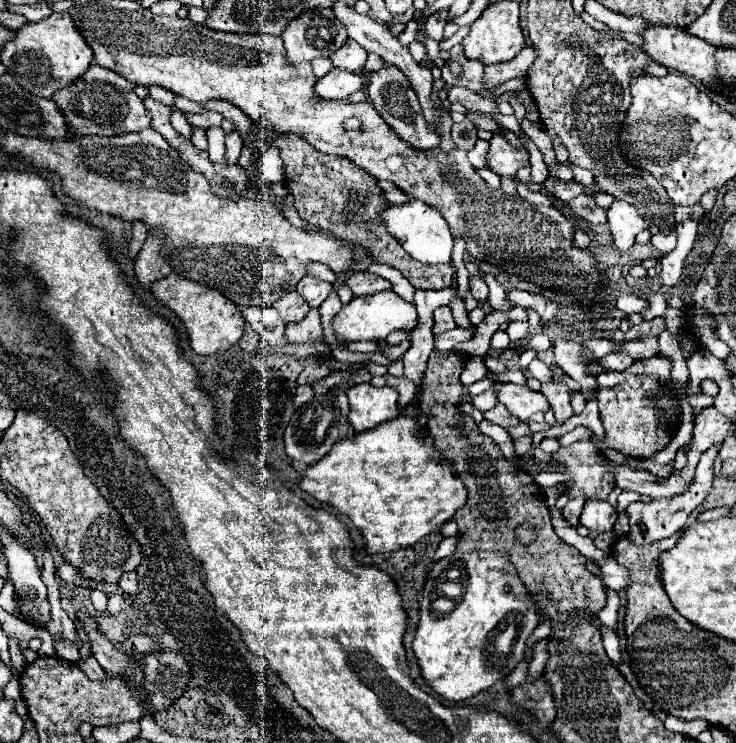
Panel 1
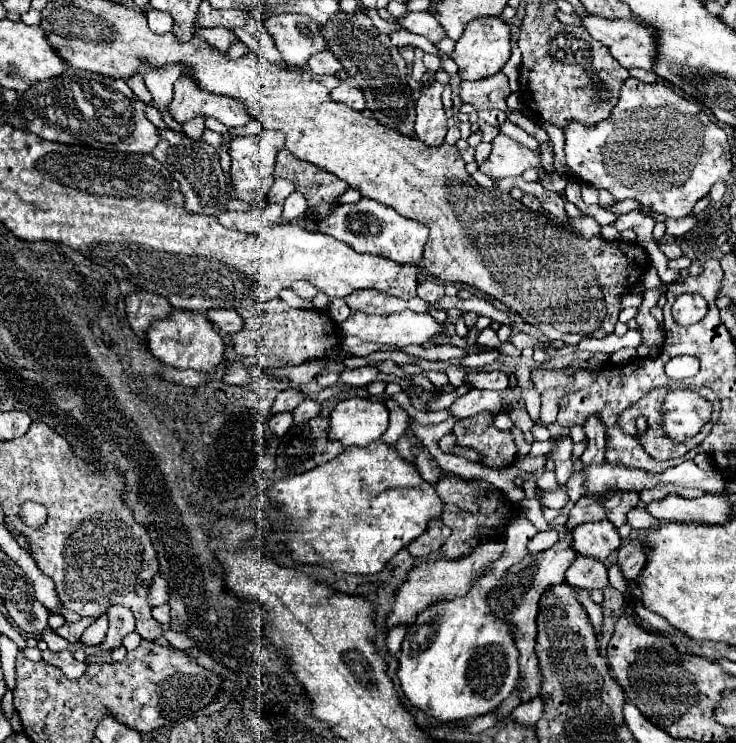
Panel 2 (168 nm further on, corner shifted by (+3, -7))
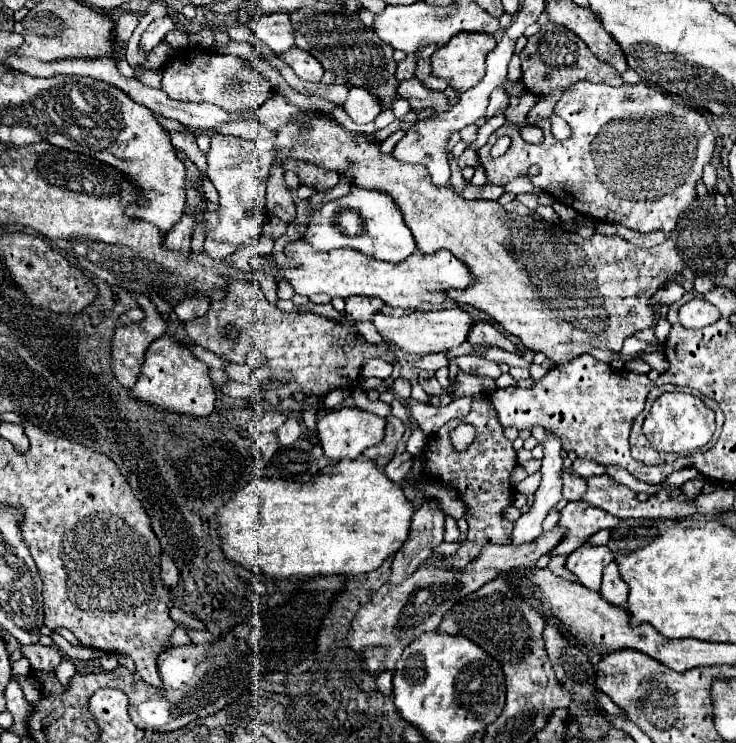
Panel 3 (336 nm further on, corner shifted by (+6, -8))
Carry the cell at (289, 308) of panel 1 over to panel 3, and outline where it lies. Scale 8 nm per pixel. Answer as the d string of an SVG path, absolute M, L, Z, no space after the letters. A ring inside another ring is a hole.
M256 281L230 284L228 298L212 302L206 316L188 322L184 328L190 340L198 346L232 364L248 364L252 368L252 376L260 384L260 400L276 406L278 412L304 412L320 404L328 392L356 386L360 380L360 370L370 358L382 358L390 364L398 362L388 344L370 344L362 336L352 334L352 330L342 322L316 314L278 310L277 306L266 300ZM226 324L238 328L238 340L228 340L222 336L222 328ZM298 392L306 396L304 404L294 400L294 394Z

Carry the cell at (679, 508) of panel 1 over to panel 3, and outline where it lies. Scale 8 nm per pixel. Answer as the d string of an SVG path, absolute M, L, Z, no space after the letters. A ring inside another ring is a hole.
M610 562L604 568L604 578L602 578L602 586L600 586L600 596L604 596L604 600L608 600L608 604L612 606L624 606L626 598L628 598L628 584L620 578L618 566L616 562Z

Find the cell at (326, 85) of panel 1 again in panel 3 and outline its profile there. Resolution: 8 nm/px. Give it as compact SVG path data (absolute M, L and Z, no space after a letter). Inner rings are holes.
M352 88L348 94L348 100L344 104L346 114L356 122L356 124L368 124L372 122L384 108L382 108L382 100L378 100L378 96L370 94L364 88Z

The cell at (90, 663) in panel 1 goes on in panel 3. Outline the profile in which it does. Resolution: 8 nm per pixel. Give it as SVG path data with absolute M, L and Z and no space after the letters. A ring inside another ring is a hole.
M42 644L20 646L20 654L30 660L30 666L34 670L40 670L40 672L52 672L62 660L62 654L54 646L46 648Z

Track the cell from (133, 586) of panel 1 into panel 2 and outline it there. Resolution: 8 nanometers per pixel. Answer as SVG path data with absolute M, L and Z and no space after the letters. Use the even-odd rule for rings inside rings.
M155 575L155 579L151 581L147 599L149 599L149 605L153 605L153 607L163 605L167 601L167 583L165 583L165 579L161 575Z

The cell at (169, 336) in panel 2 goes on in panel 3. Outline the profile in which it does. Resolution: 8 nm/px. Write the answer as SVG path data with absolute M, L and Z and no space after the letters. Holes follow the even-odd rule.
M162 336L150 344L138 382L130 388L130 396L146 404L158 406L164 412L176 412L196 418L210 416L216 400L208 366L194 358L194 354L188 348L184 348L170 336Z

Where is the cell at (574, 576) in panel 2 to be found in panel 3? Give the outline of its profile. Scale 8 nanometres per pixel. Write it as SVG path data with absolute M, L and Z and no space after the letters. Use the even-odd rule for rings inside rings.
M552 556L552 560L550 560L550 564L548 564L548 568L556 574L556 576L560 576L560 578L566 578L566 580L574 580L574 576L564 568L564 564L566 564L566 556Z

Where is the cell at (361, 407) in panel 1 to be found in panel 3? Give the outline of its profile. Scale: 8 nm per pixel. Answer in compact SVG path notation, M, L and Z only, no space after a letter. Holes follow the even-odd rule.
M340 408L340 410L328 412L318 420L318 438L322 444L324 456L328 456L330 460L336 460L336 462L342 458L354 460L366 448L376 446L384 438L384 426L386 426L386 420L376 414L364 412L360 408Z

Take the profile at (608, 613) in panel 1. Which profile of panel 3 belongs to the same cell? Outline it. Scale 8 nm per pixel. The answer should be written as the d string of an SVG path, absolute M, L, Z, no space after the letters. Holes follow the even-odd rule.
M584 544L572 552L566 560L566 568L576 576L576 582L584 584L590 590L598 590L602 582L602 570L614 556L606 546Z

